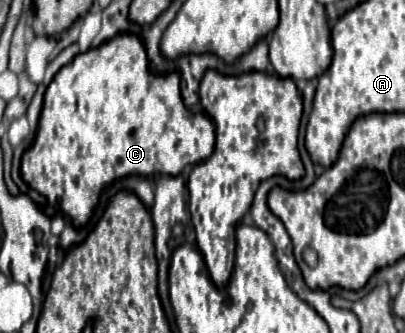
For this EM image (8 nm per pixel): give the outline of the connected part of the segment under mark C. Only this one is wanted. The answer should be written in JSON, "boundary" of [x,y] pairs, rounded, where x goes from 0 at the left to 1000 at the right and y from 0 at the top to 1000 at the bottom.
{"boundary":[[[286,105],[158,195],[109,279],[109,321],[89,423],[54,465],[54,538],[74,568],[114,592],[114,610],[143,628],[183,682],[207,682],[242,616],[247,580],[277,544],[311,526],[444,526],[459,495],[514,477],[528,441],[523,363],[499,363],[499,387],[479,369],[444,285],[444,225],[380,225],[365,207],[356,135],[331,105]]]}

